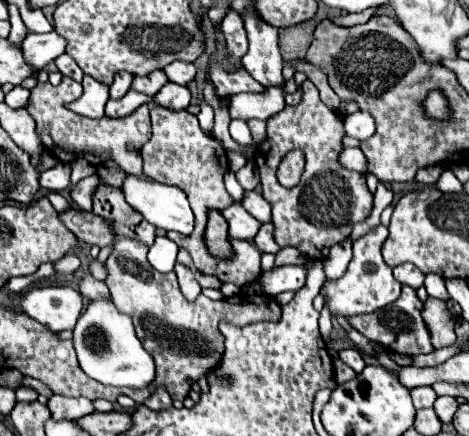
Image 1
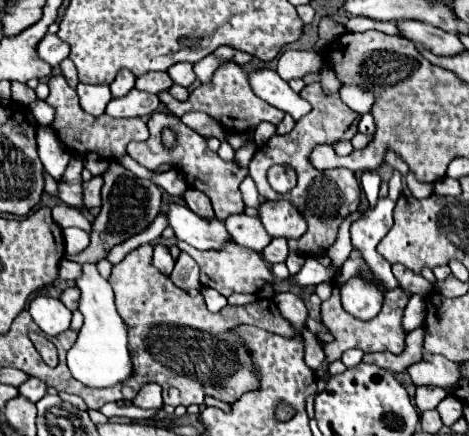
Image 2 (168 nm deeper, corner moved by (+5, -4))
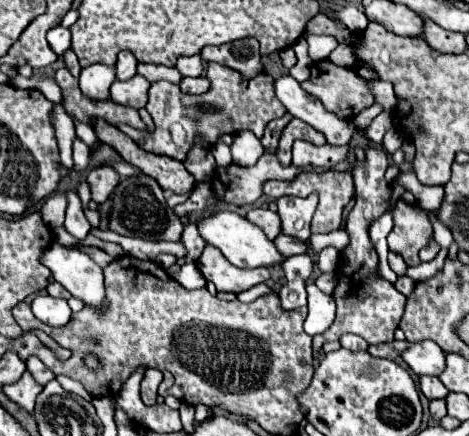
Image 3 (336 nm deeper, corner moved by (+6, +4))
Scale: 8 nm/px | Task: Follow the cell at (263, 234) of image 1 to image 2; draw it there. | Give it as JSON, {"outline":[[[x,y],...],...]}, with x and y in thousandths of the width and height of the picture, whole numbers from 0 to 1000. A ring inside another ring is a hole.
{"outline":[[[582,546],[578,560],[561,573],[561,592],[565,592],[574,606],[608,601],[612,583],[616,583],[616,564],[612,564],[612,550],[608,550],[608,546]]]}

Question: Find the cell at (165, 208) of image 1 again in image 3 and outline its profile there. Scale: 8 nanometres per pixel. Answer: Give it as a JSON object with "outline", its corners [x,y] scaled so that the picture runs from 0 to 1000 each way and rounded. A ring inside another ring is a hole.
{"outline":[[[461,486],[452,495],[431,495],[418,505],[418,523],[426,541],[439,550],[439,560],[461,564],[465,573],[478,578],[478,587],[507,615],[550,615],[550,610],[576,610],[576,606],[597,606],[606,587],[593,583],[588,564],[580,550],[563,541],[563,532],[533,514],[525,500],[499,491],[499,486]]]}

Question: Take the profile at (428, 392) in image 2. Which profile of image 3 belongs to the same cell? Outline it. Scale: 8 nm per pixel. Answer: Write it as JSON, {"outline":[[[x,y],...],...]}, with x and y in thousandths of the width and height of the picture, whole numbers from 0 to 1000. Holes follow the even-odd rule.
{"outline":[[[900,862],[896,867],[896,894],[913,917],[947,913],[955,904],[955,890],[938,876],[934,862]]]}

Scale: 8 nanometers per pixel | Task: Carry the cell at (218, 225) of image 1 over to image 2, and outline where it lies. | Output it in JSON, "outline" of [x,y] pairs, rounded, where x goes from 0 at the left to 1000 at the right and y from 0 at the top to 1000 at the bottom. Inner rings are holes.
{"outline":[[[399,431],[399,436],[390,440],[390,459],[394,459],[399,477],[407,477],[416,491],[437,495],[437,500],[458,495],[446,454],[441,454],[433,440],[424,440],[424,436],[416,436],[416,431]]]}

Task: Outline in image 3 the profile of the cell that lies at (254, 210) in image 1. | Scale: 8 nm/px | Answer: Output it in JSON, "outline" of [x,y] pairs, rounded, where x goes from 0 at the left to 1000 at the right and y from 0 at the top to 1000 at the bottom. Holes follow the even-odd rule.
{"outline":[[[601,450],[593,454],[593,495],[601,509],[601,532],[610,541],[627,541],[644,555],[661,546],[661,505],[674,486],[678,454],[635,454],[635,450]]]}

